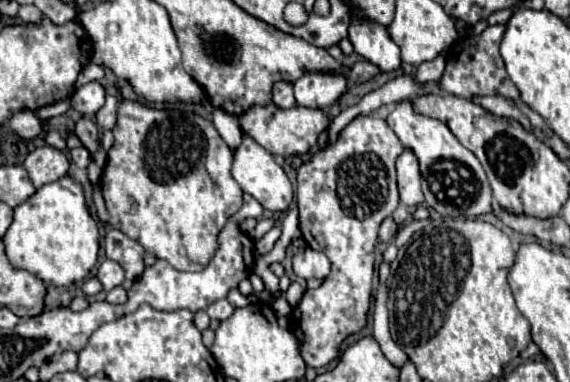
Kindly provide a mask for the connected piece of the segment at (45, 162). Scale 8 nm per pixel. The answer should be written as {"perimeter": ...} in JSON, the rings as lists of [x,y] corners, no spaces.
{"perimeter":[[[40,146],[26,156],[24,168],[30,174],[32,184],[36,188],[40,188],[44,184],[50,184],[50,182],[66,176],[70,162],[68,162],[68,156],[64,154],[64,150],[58,150],[52,146]]]}

